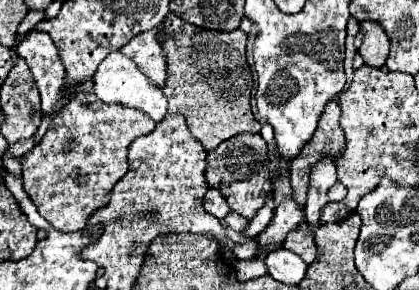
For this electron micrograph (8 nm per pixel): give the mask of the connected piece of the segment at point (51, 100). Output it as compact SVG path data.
M32 30L26 40L16 46L20 58L24 58L34 74L36 86L42 96L42 112L52 114L60 100L66 96L66 70L58 56L58 50L48 34Z

